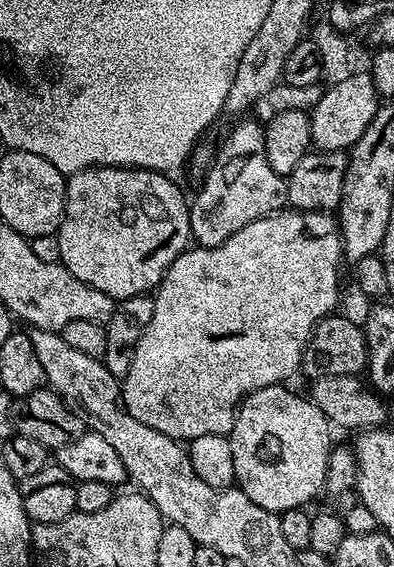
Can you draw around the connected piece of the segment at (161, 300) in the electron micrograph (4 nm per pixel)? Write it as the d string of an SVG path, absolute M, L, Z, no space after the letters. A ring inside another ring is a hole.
M283 210L275 212L273 216L265 216L256 222L248 222L244 230L236 230L232 238L228 238L220 246L215 248L199 248L191 246L168 266L164 278L159 282L153 293L154 309L152 310L152 322L144 330L144 334L134 345L132 366L128 368L128 374L121 377L122 404L126 413L136 422L144 422L144 426L152 426L152 430L160 430L160 434L168 434L168 438L179 442L189 442L200 438L204 434L220 434L229 436L234 429L234 417L238 411L238 405L246 397L251 396L256 390L267 388L273 384L282 384L295 371L302 366L302 355L310 341L310 335L314 327L323 318L331 315L338 304L338 287L342 284L342 234L338 227L338 221L329 212L300 212L297 210Z

